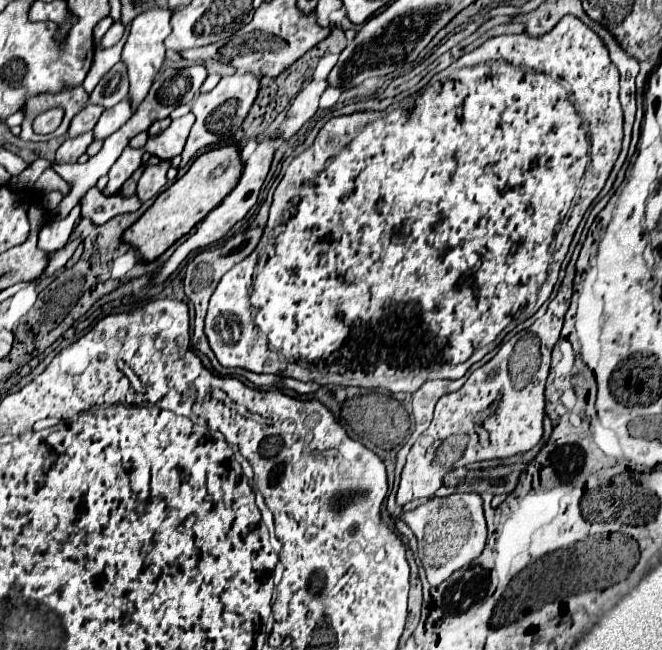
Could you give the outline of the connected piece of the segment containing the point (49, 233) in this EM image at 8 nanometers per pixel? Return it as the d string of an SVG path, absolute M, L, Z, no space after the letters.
M81 205L75 206L75 211L71 211L71 215L67 219L61 219L61 221L49 221L47 225L43 225L43 229L39 232L39 249L47 252L55 251L55 249L61 249L65 245L65 241L69 239L71 231L73 231L73 225L75 221L79 219L81 215Z

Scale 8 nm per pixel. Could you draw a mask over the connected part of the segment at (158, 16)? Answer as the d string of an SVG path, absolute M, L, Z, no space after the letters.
M149 9L149 11L137 15L133 19L133 23L131 23L131 31L129 31L127 43L125 43L123 53L121 53L121 61L125 63L127 75L129 75L129 97L127 99L129 99L133 111L137 111L139 103L149 93L155 75L163 67L163 61L165 61L165 45L163 45L163 39L171 31L169 17L171 17L171 11L169 9Z

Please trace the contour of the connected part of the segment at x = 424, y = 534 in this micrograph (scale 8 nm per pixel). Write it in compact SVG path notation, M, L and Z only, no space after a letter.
M455 493L443 499L433 497L415 511L399 513L399 519L403 519L417 537L419 559L431 587L439 587L457 569L477 559L485 549L487 525L483 517L483 501L475 493Z

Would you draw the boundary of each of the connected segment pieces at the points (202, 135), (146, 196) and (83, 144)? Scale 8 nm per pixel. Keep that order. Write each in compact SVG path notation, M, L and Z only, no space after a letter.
M235 73L231 77L223 77L213 91L201 93L195 99L193 107L191 107L191 111L197 117L197 121L193 123L191 133L189 133L189 139L187 139L185 149L181 153L181 157L183 157L181 159L181 167L185 167L189 163L189 159L197 151L201 151L201 149L205 149L209 145L215 145L219 141L225 141L225 139L233 137L233 133L237 133L241 129L245 117L249 115L249 109L253 107L259 89L261 89L261 81L257 77L253 77L251 73Z
M159 161L157 165L151 165L145 169L145 173L141 175L139 185L137 185L139 201L149 201L153 195L159 193L161 187L167 185L169 169L171 169L171 161Z
M91 131L89 133L85 133L85 135L79 135L79 137L75 137L75 139L65 139L63 141L63 145L57 149L57 155L55 155L55 165L57 163L75 163L83 153L85 153L85 149L87 149L87 145L93 141L93 135L91 135Z

